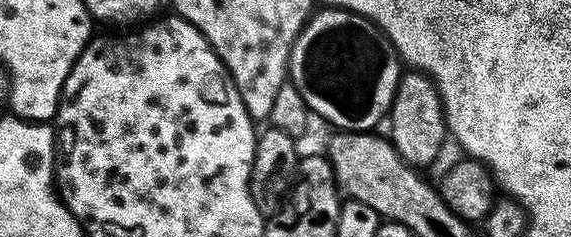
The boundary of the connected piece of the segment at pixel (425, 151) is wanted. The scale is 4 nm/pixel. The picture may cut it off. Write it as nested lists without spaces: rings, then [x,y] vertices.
[[[403,72],[399,87],[393,96],[389,111],[391,133],[389,139],[404,161],[415,168],[427,166],[443,150],[443,141],[448,141],[447,115],[443,112],[443,100],[434,82],[422,72]]]

